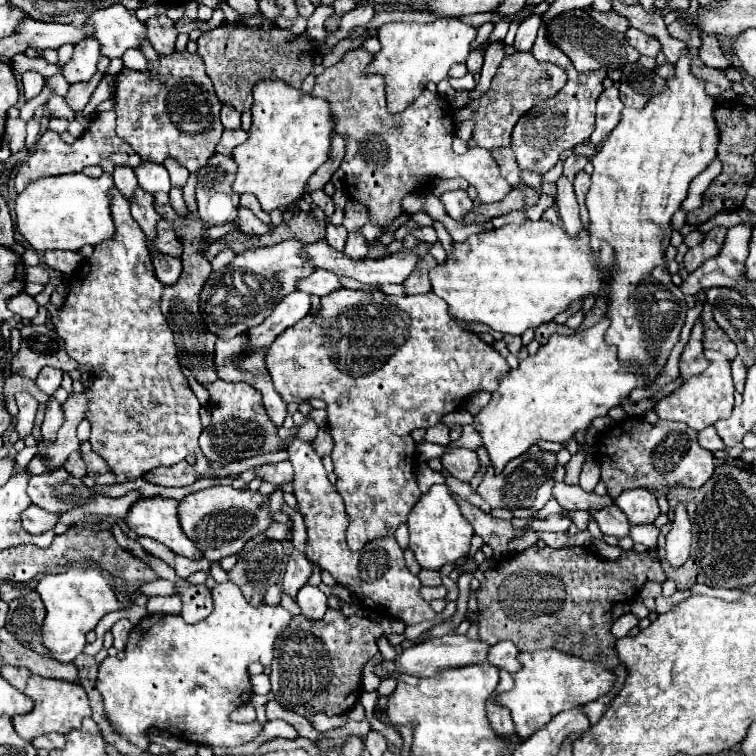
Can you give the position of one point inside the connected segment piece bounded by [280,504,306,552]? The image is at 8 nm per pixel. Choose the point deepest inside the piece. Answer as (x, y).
(298, 529)

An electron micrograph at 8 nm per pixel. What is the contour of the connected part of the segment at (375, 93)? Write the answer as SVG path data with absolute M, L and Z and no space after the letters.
M364 48L346 56L316 76L312 96L326 98L334 122L334 134L346 140L342 170L346 172L348 194L370 210L370 222L388 224L402 214L400 202L428 178L464 178L478 190L480 202L500 202L512 188L500 176L492 154L484 148L470 148L468 154L454 154L454 108L440 94L424 90L404 114L388 114L384 106L384 80L364 76L372 54Z

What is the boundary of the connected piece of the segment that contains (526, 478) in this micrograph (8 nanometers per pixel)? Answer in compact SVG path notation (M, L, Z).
M540 452L540 458L522 458L518 456L516 460L508 462L506 468L496 476L494 472L486 472L484 480L478 486L478 494L492 506L492 508L508 508L508 510L518 510L518 508L532 508L532 502L536 498L536 490L552 478L556 466L556 454L552 452Z

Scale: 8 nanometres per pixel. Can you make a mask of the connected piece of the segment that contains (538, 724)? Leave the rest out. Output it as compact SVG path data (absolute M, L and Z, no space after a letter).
M554 648L536 650L536 652L522 652L518 654L522 668L514 672L514 688L498 694L496 702L510 710L512 722L516 728L516 736L524 742L536 730L546 726L556 714L564 710L572 710L576 706L584 706L606 696L614 684L614 672L596 666L590 660L576 658L572 654L560 654Z

